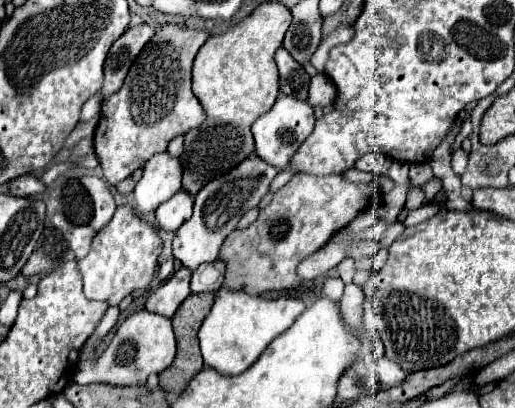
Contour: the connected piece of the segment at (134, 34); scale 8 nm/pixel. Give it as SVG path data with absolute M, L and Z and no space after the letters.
M137 25L129 27L111 47L107 61L105 61L105 81L101 87L101 93L107 97L115 95L129 73L129 67L137 59L137 55L143 51L147 41L155 35L155 27L151 25Z

